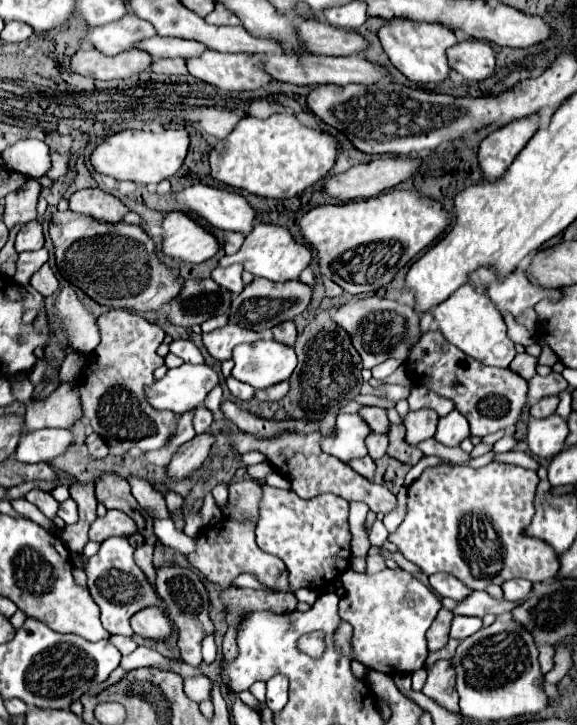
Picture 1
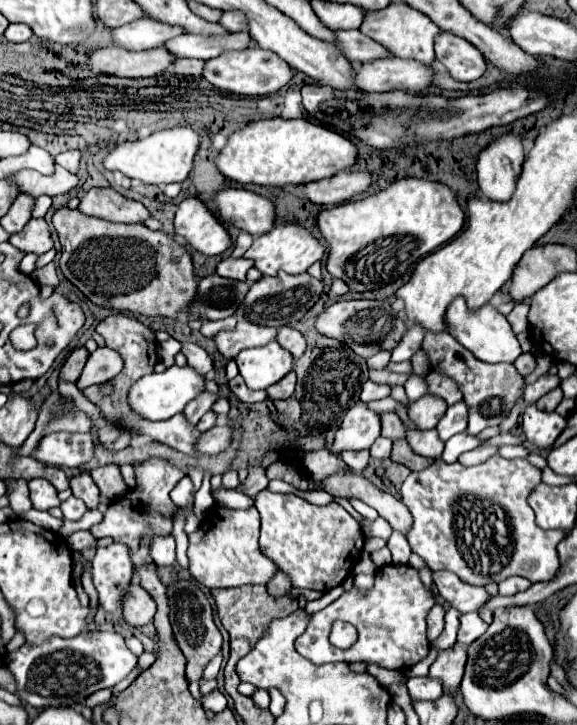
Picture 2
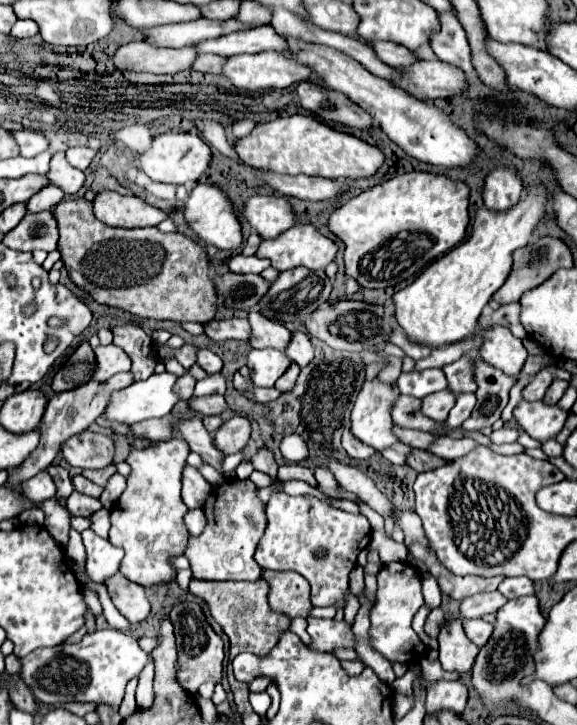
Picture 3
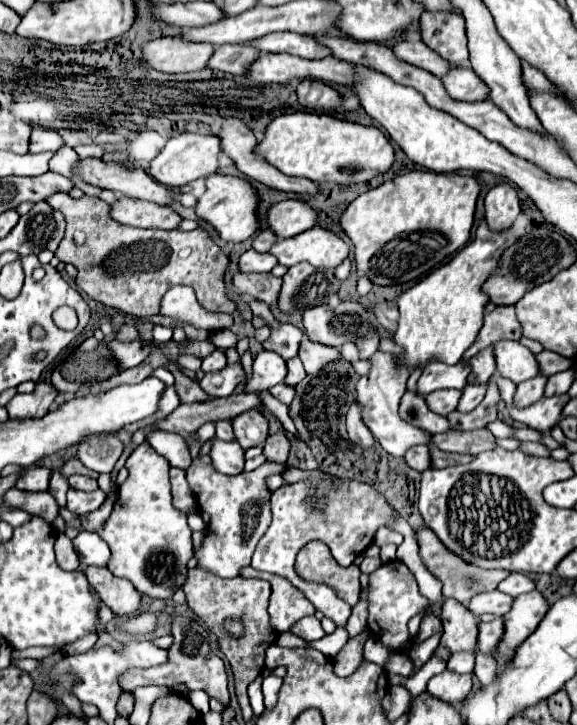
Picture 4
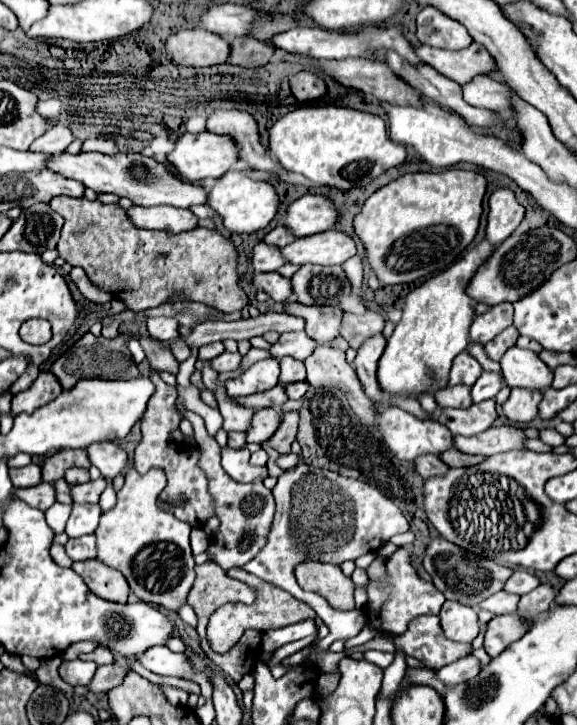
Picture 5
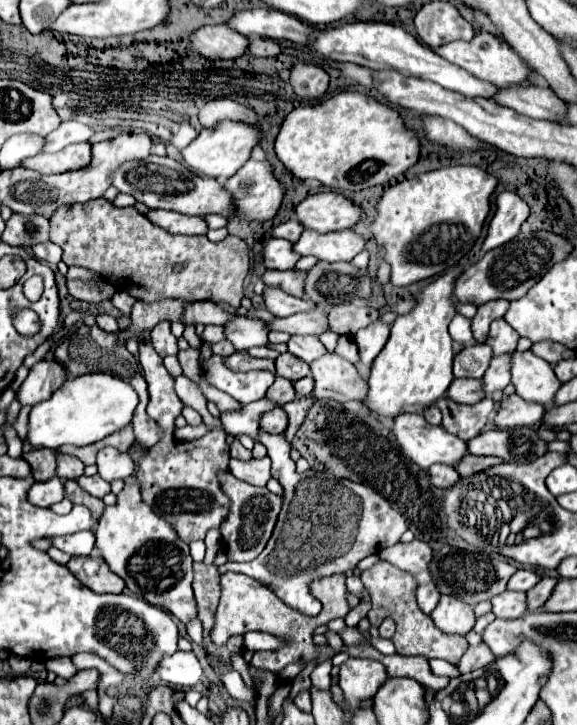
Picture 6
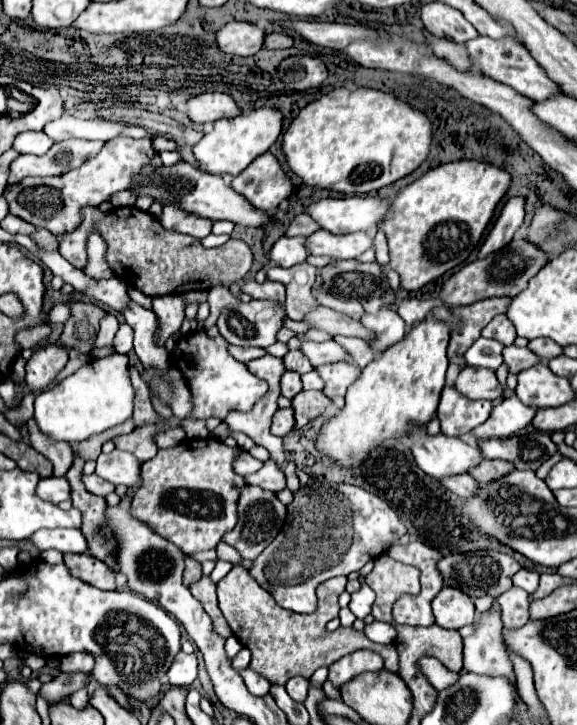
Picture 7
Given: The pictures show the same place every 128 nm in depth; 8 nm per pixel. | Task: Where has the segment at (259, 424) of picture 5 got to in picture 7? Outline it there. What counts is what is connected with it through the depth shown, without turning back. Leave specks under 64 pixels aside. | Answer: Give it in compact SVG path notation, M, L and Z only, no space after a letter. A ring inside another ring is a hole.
M280 408L272 418L272 434L286 436L294 428L294 410L292 408Z

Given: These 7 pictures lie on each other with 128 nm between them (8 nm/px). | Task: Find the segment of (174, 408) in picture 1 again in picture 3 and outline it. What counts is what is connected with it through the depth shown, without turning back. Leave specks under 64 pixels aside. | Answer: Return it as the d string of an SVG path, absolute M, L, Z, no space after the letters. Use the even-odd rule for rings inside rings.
M152 374L148 380L138 380L120 392L112 392L112 402L104 410L104 418L120 424L136 424L148 418L166 416L178 402L172 386L176 376Z

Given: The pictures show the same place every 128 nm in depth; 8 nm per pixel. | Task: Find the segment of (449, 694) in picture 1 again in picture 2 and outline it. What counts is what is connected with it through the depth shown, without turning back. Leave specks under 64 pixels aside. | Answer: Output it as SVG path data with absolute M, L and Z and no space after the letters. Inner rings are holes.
M456 642L452 648L442 650L434 664L430 666L432 678L442 678L444 692L454 692L464 676L464 664L468 660L468 650L464 644Z

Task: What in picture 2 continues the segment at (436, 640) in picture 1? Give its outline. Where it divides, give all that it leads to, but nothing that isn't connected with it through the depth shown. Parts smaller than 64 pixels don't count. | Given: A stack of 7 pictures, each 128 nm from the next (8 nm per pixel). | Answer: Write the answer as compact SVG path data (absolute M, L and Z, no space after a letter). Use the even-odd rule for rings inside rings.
M434 604L428 612L428 640L434 642L440 632L444 630L444 608L440 604Z

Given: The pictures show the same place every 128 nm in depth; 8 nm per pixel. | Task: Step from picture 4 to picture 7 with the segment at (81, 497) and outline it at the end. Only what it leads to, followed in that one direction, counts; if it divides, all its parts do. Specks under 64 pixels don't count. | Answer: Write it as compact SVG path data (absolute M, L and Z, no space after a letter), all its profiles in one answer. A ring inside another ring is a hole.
M90 474L90 476L82 476L82 482L84 482L84 486L86 486L86 490L88 492L92 492L92 494L96 494L96 496L108 496L110 492L114 492L114 484L110 484L110 482L106 482L106 480L102 480L100 476L96 476L96 474Z

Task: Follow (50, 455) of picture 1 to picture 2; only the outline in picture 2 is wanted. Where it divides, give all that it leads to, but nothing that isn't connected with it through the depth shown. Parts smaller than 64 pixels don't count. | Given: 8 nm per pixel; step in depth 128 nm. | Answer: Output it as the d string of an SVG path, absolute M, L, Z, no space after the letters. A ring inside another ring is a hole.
M52 432L40 440L32 456L48 466L80 468L94 458L94 440L92 434Z

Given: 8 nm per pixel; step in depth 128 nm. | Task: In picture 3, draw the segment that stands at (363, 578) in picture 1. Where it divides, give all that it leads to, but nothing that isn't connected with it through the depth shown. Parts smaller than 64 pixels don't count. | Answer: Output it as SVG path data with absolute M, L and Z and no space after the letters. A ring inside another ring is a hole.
M390 562L384 564L376 575L376 604L370 610L370 642L372 646L386 658L402 664L414 664L426 654L426 646L412 630L412 618L418 608L424 604L420 572L406 562ZM308 616L308 634L312 636L312 648L320 652L332 652L334 648L348 646L354 648L356 641L352 633L352 626L348 623L336 622L336 620L324 620L324 618L314 618Z

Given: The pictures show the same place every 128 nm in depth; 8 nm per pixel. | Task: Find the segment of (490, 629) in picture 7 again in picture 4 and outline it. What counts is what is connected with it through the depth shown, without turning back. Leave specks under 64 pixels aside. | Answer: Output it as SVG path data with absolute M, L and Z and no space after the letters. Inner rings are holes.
M444 670L430 678L428 692L448 704L460 704L468 692L472 690L472 674L456 674L452 670Z

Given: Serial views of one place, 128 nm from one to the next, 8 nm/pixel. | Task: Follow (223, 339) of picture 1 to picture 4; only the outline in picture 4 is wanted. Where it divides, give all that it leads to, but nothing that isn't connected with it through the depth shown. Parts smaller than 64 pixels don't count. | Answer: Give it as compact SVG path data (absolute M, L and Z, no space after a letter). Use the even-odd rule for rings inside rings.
M252 300L252 302L250 302L250 308L252 308L252 312L254 312L254 314L262 316L262 318L266 320L266 324L268 324L268 326L274 326L274 316L272 316L272 312L268 310L268 306L266 306L264 302ZM280 324L278 328L272 328L272 336L264 342L264 348L280 354L284 360L290 360L298 354L302 338L304 332L300 328L292 324Z

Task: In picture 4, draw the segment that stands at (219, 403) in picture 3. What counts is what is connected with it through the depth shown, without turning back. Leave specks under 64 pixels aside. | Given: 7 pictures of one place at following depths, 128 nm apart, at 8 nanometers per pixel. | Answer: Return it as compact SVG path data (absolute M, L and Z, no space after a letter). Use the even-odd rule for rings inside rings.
M170 362L168 366L166 366L172 374L174 374L174 378L176 378L176 390L178 390L178 396L180 396L181 403L194 403L200 402L200 400L208 400L208 396L202 388L200 388L198 382L194 382L194 380L190 380L180 368L178 368L178 364L174 364L174 362Z

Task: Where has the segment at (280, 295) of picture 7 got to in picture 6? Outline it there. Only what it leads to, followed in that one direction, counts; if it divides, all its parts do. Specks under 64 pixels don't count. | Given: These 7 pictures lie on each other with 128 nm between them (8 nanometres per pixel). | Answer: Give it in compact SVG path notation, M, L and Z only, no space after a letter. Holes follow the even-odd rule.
M266 288L264 294L264 304L266 308L274 314L274 316L290 316L290 314L296 314L296 312L304 312L304 310L310 310L310 302L306 300L300 300L300 298L294 298L290 294L286 294L284 290L280 288Z

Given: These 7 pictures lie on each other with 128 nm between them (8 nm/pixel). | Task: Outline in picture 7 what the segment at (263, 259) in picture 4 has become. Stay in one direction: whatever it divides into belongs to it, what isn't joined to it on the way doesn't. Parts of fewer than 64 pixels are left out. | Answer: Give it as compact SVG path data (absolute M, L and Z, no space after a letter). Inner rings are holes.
M282 236L270 250L270 260L282 268L290 268L294 264L306 262L308 256L310 252L306 248L306 238L302 236L296 236L296 238Z

